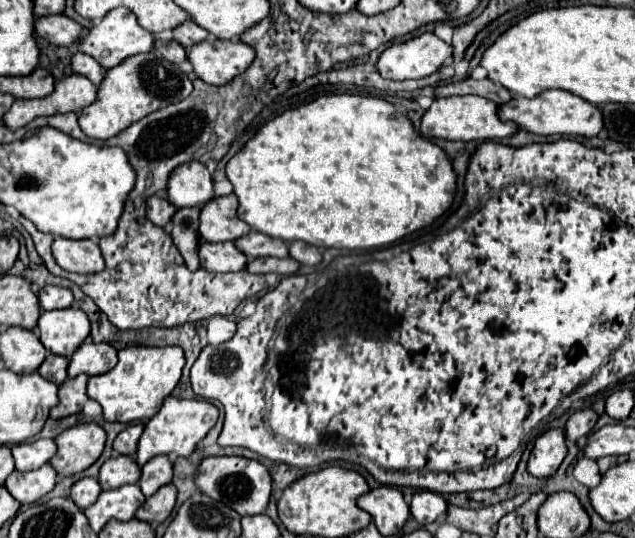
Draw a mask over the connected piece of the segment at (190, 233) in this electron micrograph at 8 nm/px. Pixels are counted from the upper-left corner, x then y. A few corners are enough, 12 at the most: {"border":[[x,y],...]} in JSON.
{"border":[[180,208],[172,240],[188,270],[200,268],[198,208]]}

